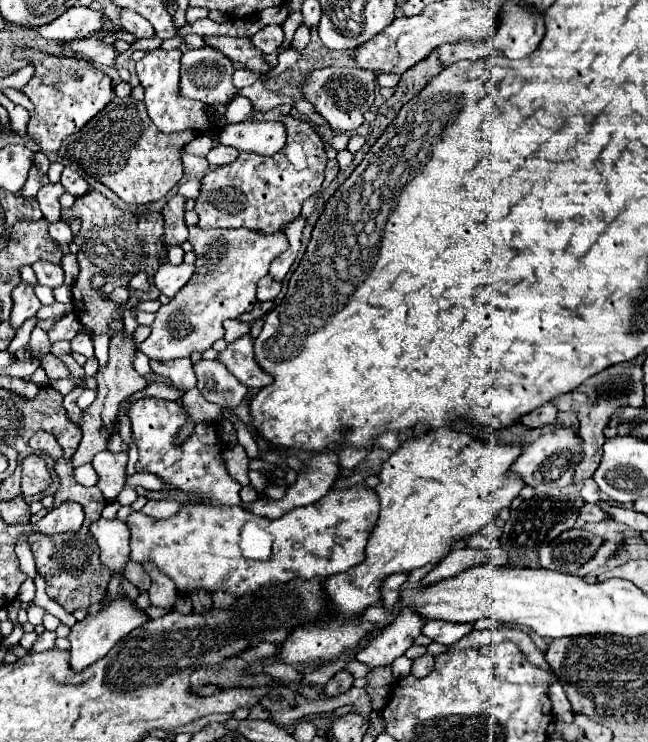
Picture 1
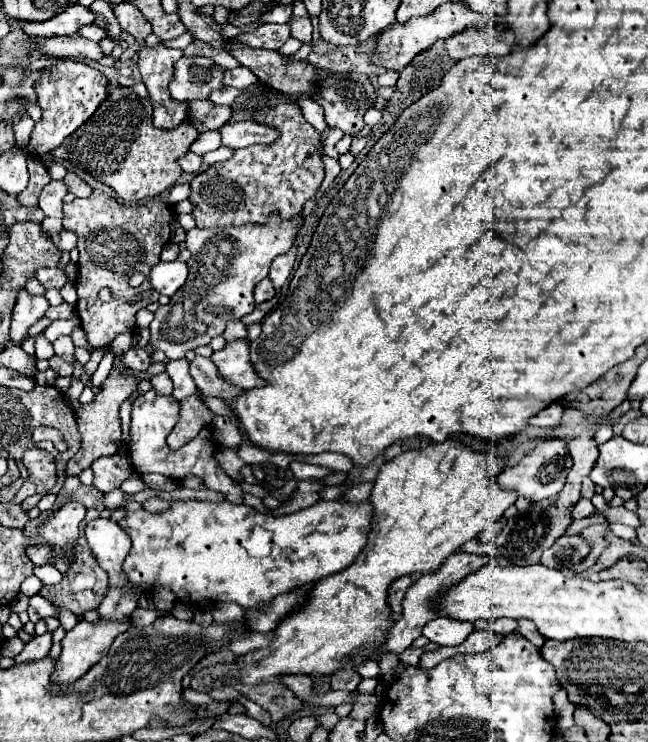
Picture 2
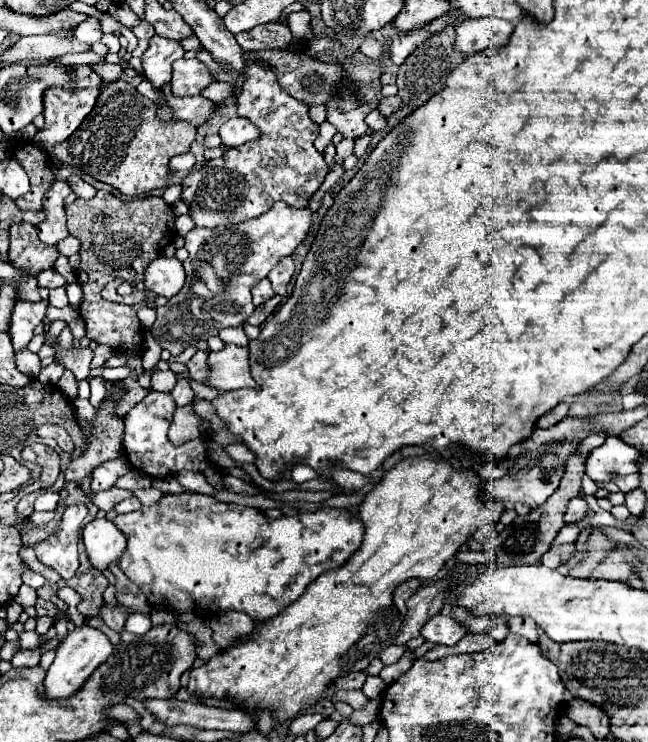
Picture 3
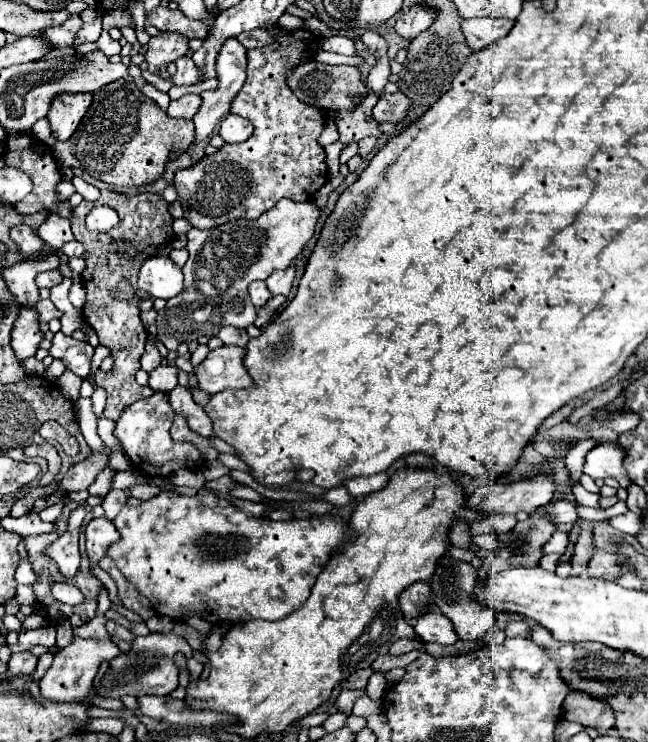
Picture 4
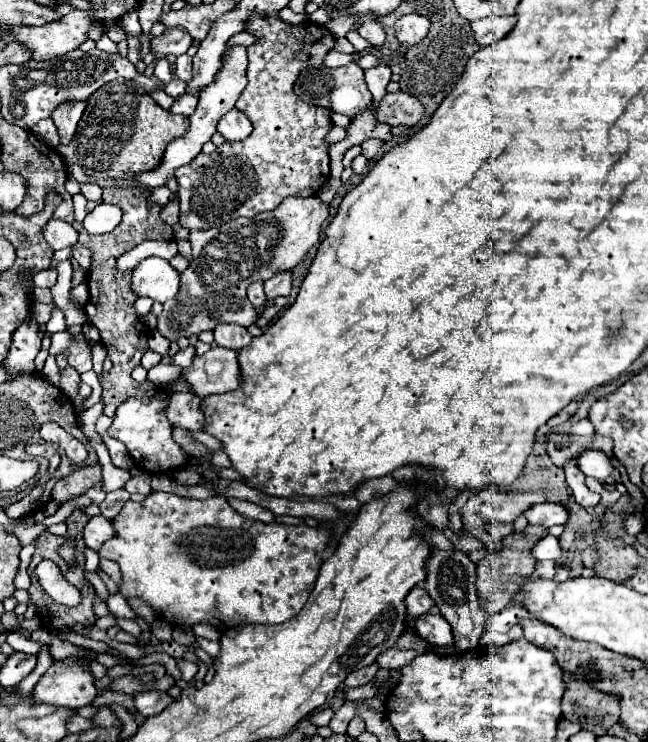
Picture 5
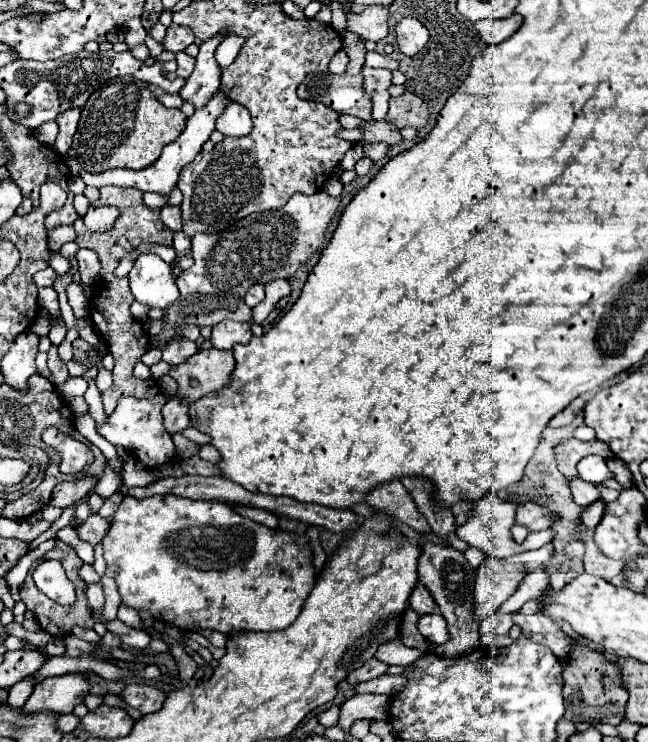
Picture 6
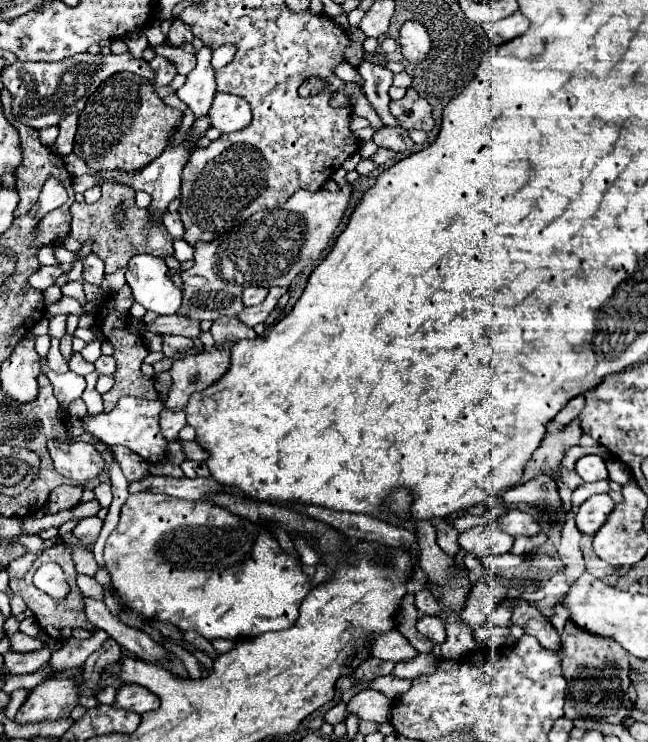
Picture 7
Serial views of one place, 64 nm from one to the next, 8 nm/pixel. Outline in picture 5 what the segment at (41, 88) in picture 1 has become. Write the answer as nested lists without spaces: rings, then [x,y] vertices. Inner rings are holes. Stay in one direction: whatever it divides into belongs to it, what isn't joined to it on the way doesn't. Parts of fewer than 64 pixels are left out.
[[[72,102],[72,104],[60,104],[60,108],[56,108],[56,112],[52,114],[52,120],[58,128],[60,134],[60,142],[68,144],[76,132],[76,124],[82,116],[86,108],[86,102]]]

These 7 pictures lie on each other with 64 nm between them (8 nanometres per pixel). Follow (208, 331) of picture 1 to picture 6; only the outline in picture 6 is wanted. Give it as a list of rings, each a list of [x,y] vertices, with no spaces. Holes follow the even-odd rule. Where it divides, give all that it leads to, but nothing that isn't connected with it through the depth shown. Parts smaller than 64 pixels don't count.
[[[324,190],[308,196],[294,194],[280,210],[250,214],[236,226],[224,232],[192,238],[194,266],[184,270],[176,280],[180,288],[180,300],[164,314],[168,328],[162,330],[166,338],[176,336],[176,328],[184,324],[214,326],[222,320],[250,322],[250,308],[244,304],[244,292],[256,282],[270,282],[276,278],[292,278],[312,254],[326,246],[328,224],[340,208],[340,198],[326,194]]]

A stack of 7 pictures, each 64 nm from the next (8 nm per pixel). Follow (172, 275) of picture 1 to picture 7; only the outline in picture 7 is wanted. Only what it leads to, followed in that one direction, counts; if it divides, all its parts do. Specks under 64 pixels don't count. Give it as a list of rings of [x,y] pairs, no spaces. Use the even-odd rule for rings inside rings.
[[[150,254],[132,256],[126,266],[126,282],[134,300],[156,314],[176,314],[182,306],[182,292],[166,272],[164,260]]]

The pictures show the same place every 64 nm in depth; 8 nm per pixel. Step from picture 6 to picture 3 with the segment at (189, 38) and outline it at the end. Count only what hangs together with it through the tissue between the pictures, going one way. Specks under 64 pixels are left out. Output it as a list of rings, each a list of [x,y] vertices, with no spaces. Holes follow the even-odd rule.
[[[154,36],[150,38],[148,50],[142,54],[142,68],[146,78],[156,86],[164,86],[172,76],[172,62],[184,56],[184,48],[180,40]]]

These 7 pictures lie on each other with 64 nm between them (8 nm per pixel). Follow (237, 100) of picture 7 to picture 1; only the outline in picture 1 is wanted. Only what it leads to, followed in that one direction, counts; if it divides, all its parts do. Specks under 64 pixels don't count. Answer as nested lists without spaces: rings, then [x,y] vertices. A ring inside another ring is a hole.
[[[282,122],[228,124],[220,130],[220,144],[270,156],[286,144],[286,130]]]

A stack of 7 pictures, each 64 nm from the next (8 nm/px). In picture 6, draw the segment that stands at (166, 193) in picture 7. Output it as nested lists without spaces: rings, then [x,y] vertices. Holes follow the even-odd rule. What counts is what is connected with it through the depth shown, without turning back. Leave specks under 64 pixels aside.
[[[218,92],[214,98],[212,98],[212,104],[208,104],[208,108],[202,108],[202,110],[196,110],[192,118],[188,118],[186,122],[186,128],[184,132],[164,148],[164,152],[160,154],[160,160],[156,160],[156,164],[150,164],[148,168],[144,170],[106,170],[106,172],[100,172],[100,174],[88,174],[86,170],[80,172],[82,180],[88,184],[88,186],[96,186],[96,188],[102,188],[104,184],[114,184],[114,186],[132,186],[132,188],[138,188],[142,192],[156,192],[156,194],[162,194],[162,196],[170,196],[170,192],[176,188],[178,184],[178,178],[180,178],[180,172],[186,164],[192,162],[192,158],[200,152],[202,144],[208,140],[208,136],[212,134],[214,130],[214,120],[216,116],[224,110],[224,104],[228,102],[228,96]]]

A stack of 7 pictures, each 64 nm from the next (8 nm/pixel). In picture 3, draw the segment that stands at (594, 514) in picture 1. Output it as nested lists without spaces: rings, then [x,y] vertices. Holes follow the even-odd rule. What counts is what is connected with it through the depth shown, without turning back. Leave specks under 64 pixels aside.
[[[572,498],[572,500],[566,504],[564,520],[566,520],[566,522],[578,522],[586,512],[588,512],[586,502],[584,502],[582,498]]]

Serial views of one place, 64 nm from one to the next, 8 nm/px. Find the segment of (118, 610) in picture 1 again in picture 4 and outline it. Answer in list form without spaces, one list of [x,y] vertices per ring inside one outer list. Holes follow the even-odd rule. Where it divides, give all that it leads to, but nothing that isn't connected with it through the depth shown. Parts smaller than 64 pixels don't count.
[[[78,638],[62,648],[56,656],[54,656],[54,662],[50,666],[50,670],[44,674],[44,678],[40,680],[40,694],[42,698],[46,700],[52,700],[52,702],[84,702],[84,704],[92,704],[109,710],[121,710],[124,707],[123,703],[118,699],[102,698],[96,694],[92,682],[94,682],[94,676],[98,672],[98,666],[102,660],[112,660],[120,654],[120,648],[106,640],[106,642],[98,642],[98,640],[84,640],[84,638]]]

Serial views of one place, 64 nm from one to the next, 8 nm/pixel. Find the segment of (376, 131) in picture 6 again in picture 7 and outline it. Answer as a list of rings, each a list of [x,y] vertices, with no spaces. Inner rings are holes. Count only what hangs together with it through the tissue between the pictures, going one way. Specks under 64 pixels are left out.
[[[382,128],[374,134],[372,138],[376,142],[378,148],[388,148],[394,152],[406,152],[406,150],[414,150],[414,142],[408,136],[406,128]]]

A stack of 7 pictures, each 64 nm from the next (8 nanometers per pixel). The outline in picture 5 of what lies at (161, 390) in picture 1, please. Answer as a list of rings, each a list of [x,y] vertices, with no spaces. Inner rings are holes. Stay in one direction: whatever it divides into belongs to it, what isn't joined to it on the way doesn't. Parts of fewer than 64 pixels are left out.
[[[160,363],[154,368],[148,370],[148,380],[156,387],[165,388],[171,382],[178,380],[181,374],[181,368],[175,367],[173,364]]]

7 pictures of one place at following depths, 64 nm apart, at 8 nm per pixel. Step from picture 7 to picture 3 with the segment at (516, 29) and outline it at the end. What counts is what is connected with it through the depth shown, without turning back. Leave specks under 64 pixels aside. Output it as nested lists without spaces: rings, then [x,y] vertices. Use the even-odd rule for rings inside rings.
[[[468,18],[456,28],[456,50],[462,54],[476,54],[484,48],[500,48],[508,42],[514,24],[500,18]]]

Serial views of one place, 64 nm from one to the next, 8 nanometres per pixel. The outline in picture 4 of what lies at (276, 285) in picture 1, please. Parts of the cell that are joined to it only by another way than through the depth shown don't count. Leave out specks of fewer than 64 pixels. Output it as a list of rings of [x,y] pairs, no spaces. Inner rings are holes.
[[[252,282],[252,284],[248,286],[248,294],[250,294],[250,300],[252,300],[252,304],[256,306],[256,310],[260,310],[260,308],[268,302],[268,298],[272,296],[272,294],[268,292],[268,288],[266,288],[264,282]]]

